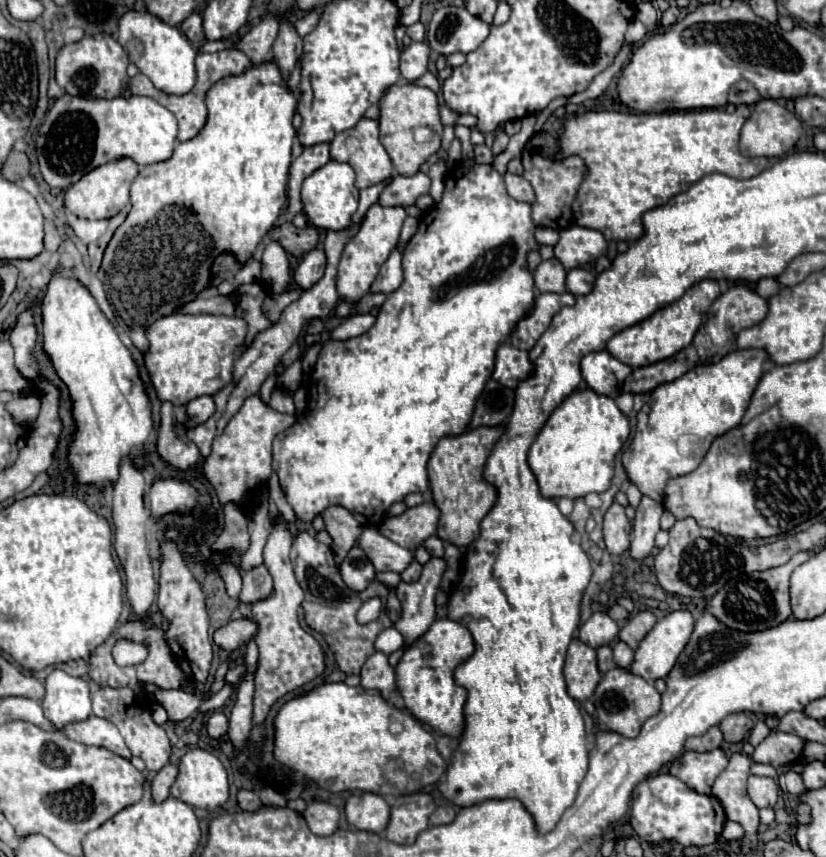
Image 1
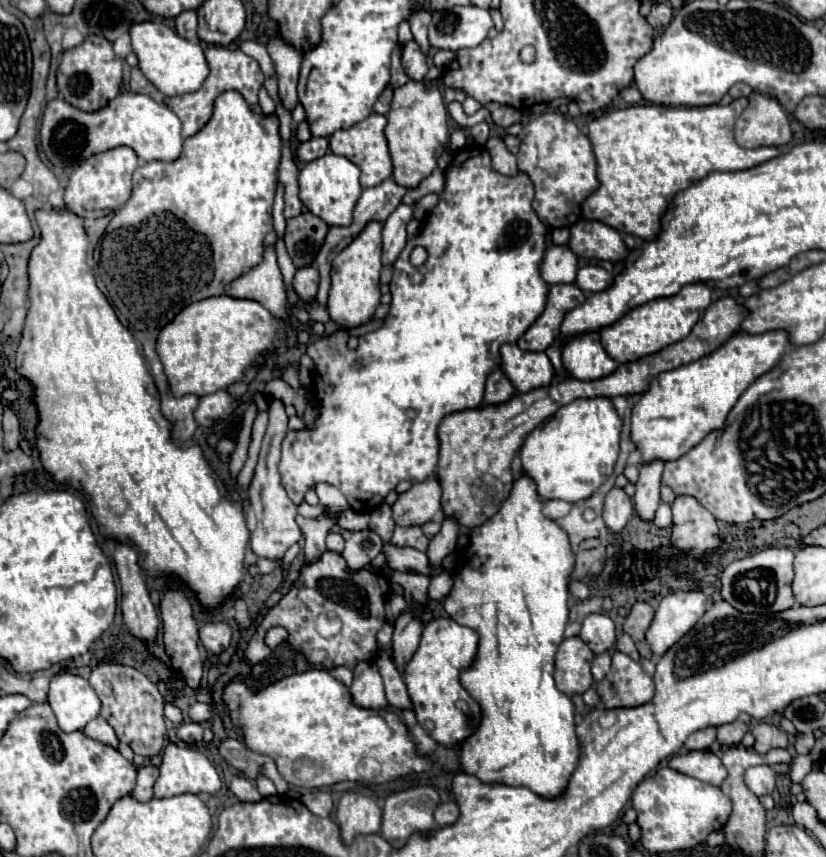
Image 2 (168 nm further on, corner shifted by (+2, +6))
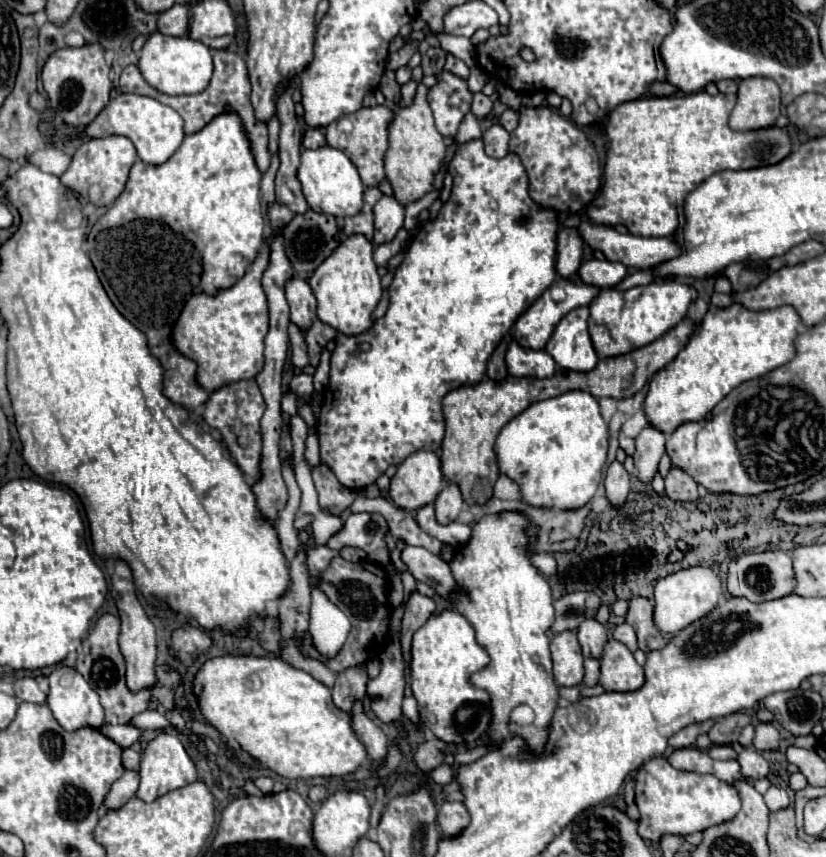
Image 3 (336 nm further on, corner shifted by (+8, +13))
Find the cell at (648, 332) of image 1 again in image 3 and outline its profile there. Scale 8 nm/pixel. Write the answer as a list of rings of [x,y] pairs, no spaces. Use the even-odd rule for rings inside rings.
[[[653,282],[629,290],[603,288],[589,304],[591,316],[587,322],[597,356],[609,358],[627,354],[657,340],[661,334],[665,334],[669,328],[677,326],[685,318],[687,308],[695,296],[695,288],[681,282]]]

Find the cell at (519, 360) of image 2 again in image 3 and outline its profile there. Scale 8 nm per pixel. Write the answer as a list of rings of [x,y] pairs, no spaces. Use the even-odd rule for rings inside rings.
[[[515,342],[509,344],[505,362],[511,376],[549,378],[555,374],[555,360],[545,350],[525,350]]]

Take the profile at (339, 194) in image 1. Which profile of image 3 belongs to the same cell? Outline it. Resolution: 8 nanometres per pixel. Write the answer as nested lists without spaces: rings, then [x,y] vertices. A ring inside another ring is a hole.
[[[321,146],[317,150],[303,150],[297,178],[303,186],[303,194],[311,210],[331,214],[335,218],[345,218],[357,214],[363,208],[365,186],[359,178],[357,168],[341,150],[335,150],[331,146]]]

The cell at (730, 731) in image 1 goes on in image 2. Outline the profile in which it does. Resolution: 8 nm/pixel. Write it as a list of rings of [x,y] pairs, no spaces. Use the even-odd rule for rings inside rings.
[[[741,713],[733,723],[725,723],[717,727],[717,741],[727,747],[739,745],[743,735],[749,731],[749,723],[751,723],[751,717],[747,713]]]

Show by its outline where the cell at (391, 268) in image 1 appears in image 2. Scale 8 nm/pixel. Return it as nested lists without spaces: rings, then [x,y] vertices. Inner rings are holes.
[[[401,203],[383,223],[383,265],[393,265],[407,241],[407,221],[413,219],[411,205]]]

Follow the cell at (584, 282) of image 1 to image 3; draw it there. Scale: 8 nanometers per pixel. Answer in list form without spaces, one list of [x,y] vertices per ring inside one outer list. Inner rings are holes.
[[[589,260],[581,264],[579,276],[585,284],[597,286],[597,288],[613,288],[627,276],[627,268],[621,262]]]

